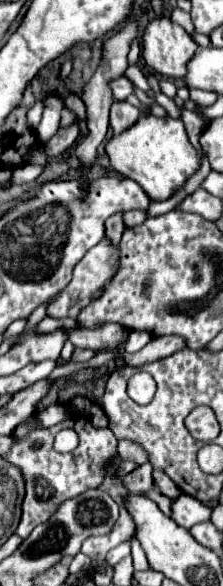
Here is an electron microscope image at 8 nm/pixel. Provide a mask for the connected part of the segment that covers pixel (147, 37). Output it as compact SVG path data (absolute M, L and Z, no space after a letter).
M168 16L154 18L142 34L142 58L162 76L182 78L186 74L186 62L196 52L196 42L186 30L174 24Z

